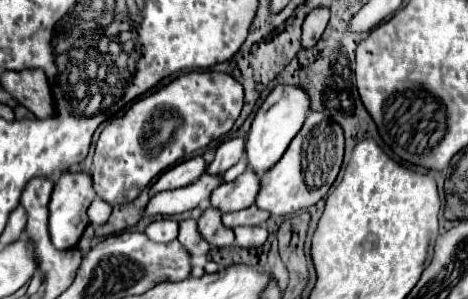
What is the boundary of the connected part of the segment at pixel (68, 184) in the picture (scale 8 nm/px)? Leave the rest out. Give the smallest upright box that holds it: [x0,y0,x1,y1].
[49,171,95,251]

